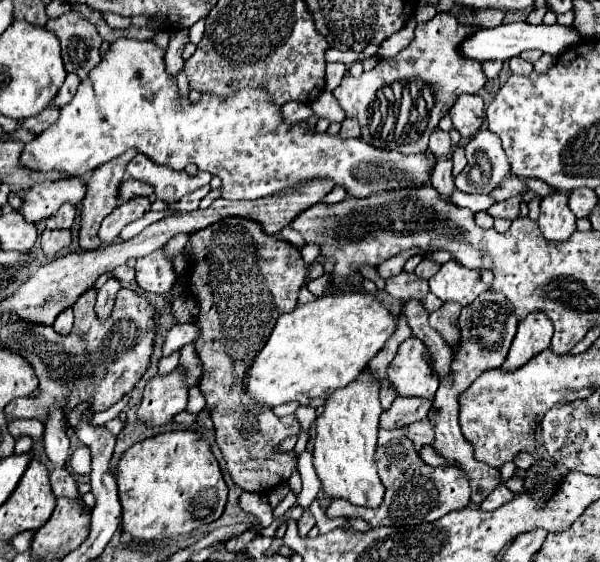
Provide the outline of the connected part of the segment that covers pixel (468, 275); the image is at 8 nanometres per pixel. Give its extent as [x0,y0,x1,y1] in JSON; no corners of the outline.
[430,259,492,305]

